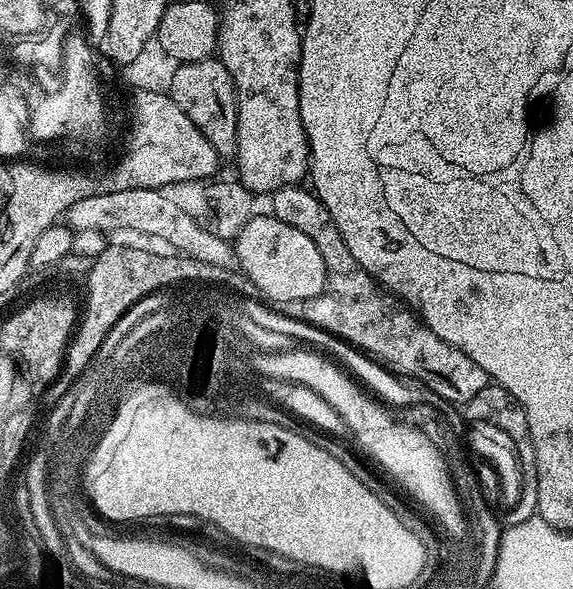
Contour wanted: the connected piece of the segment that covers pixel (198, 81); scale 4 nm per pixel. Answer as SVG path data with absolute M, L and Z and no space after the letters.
M217 60L209 63L198 61L196 66L180 63L168 93L177 102L177 106L180 106L185 112L189 120L201 130L221 158L234 157L236 150L235 86L231 75L225 70L223 64Z

